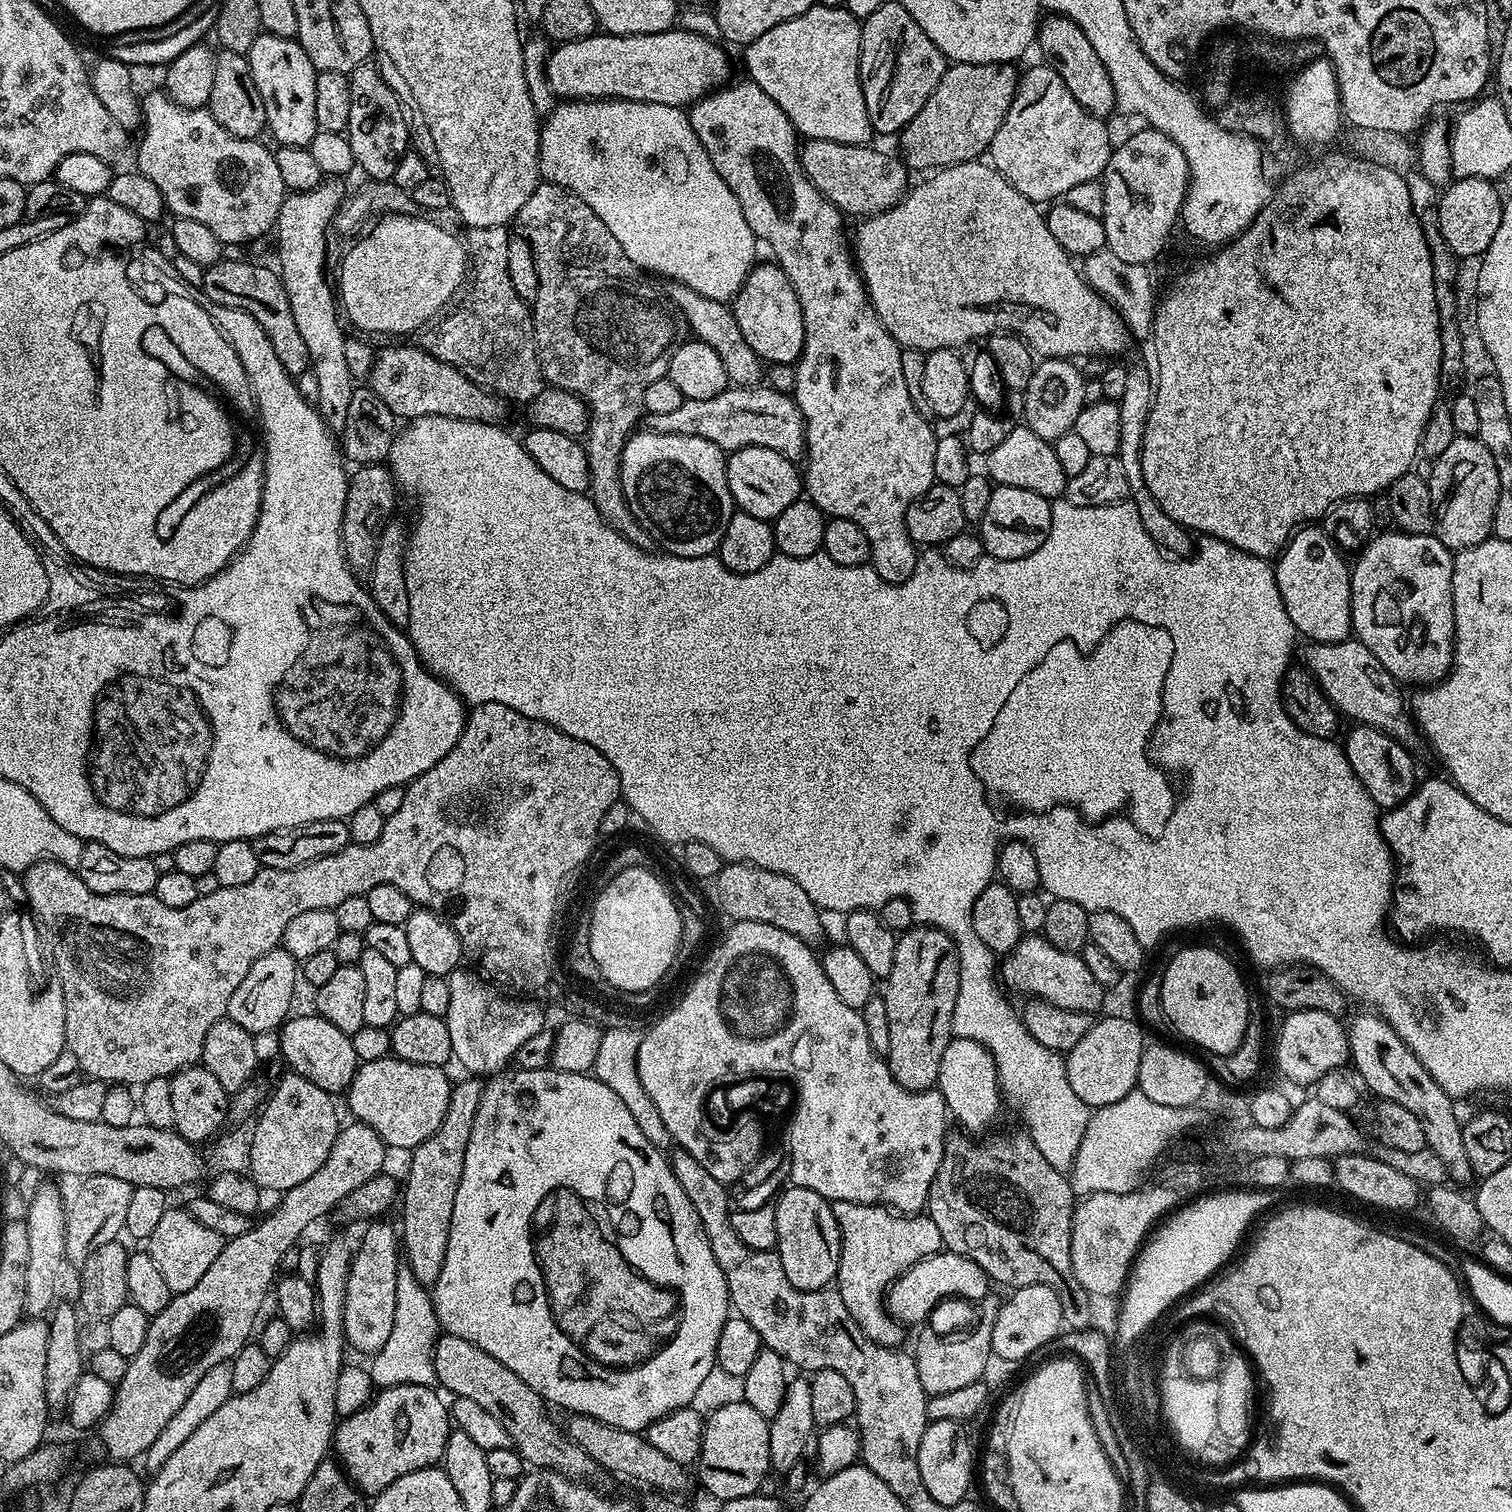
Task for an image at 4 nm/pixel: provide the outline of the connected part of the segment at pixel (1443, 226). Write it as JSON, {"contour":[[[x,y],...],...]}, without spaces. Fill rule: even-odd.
{"contour":[[[1462,177],[1451,181],[1443,189],[1440,196],[1440,205],[1436,208],[1435,223],[1442,230],[1442,242],[1454,250],[1458,258],[1473,256],[1479,258],[1494,242],[1494,233],[1502,222],[1504,200],[1497,186],[1491,179],[1482,177]]]}

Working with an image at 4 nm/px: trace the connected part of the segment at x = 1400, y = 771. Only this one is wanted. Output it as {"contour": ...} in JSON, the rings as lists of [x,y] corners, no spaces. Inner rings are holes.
{"contour":[[[1362,724],[1352,726],[1348,737],[1342,740],[1342,747],[1358,782],[1362,782],[1362,786],[1370,794],[1377,809],[1396,808],[1410,795],[1414,787],[1414,779],[1412,780],[1413,753],[1404,745],[1392,740],[1377,728]]]}

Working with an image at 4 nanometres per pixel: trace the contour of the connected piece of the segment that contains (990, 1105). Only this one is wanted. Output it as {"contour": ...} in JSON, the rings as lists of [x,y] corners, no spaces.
{"contour":[[[954,1038],[947,1046],[946,1046],[946,1054],[942,1054],[942,1066],[940,1067],[940,1078],[938,1081],[938,1091],[942,1094],[942,1098],[946,1102],[946,1106],[948,1107],[951,1119],[953,1121],[956,1120],[961,1124],[963,1131],[968,1134],[976,1134],[972,1132],[984,1132],[988,1127],[991,1126],[992,1123],[996,1120],[996,1115],[1000,1112],[1000,1100],[1002,1101],[1002,1093],[1000,1090],[1000,1079],[998,1078],[998,1074],[996,1073],[996,1063],[994,1062],[994,1058],[991,1056],[987,1050],[984,1049],[982,1044],[978,1042],[974,1042],[973,1040],[962,1040],[959,1038]]]}

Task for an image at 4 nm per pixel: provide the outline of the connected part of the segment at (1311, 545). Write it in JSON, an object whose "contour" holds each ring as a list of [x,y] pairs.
{"contour":[[[1304,526],[1292,533],[1283,552],[1275,557],[1274,571],[1286,614],[1290,614],[1290,622],[1294,622],[1297,633],[1303,639],[1305,636],[1308,642],[1333,644],[1349,639],[1352,632],[1352,573],[1349,565],[1344,565],[1345,557],[1330,539],[1329,533],[1316,527],[1320,526]]]}

